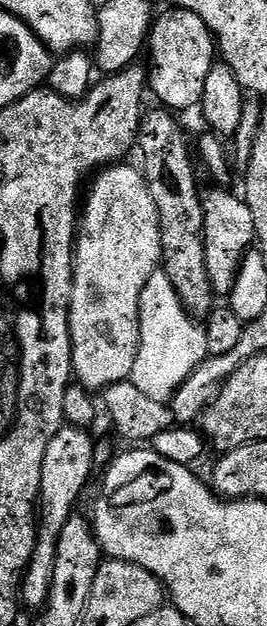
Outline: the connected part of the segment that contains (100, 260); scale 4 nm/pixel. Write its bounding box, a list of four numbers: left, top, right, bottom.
[68,165,164,393]

